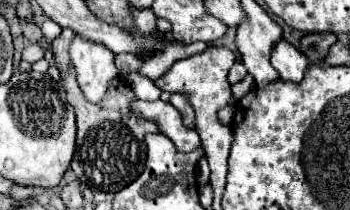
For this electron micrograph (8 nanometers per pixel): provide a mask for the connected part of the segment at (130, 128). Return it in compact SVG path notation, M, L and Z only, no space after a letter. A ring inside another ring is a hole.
M64 28L62 34L52 40L52 52L54 60L64 74L64 86L68 92L68 102L76 110L76 126L78 126L78 138L76 138L76 152L72 158L72 170L78 176L78 180L88 186L92 192L118 192L124 186L132 184L142 172L146 164L146 146L144 136L148 132L156 132L156 124L148 120L140 120L130 114L128 106L132 100L136 100L134 92L118 78L112 82L112 86L106 92L106 98L100 104L92 104L84 98L78 82L76 82L76 70L72 68L72 60L68 54L68 48L74 40L74 32L70 28Z

